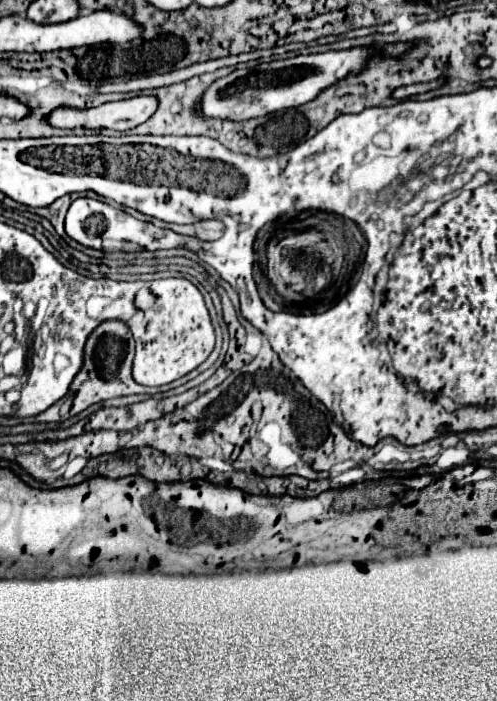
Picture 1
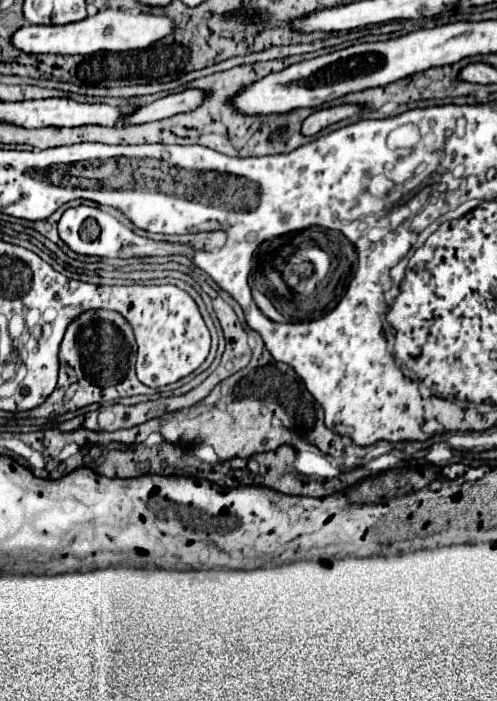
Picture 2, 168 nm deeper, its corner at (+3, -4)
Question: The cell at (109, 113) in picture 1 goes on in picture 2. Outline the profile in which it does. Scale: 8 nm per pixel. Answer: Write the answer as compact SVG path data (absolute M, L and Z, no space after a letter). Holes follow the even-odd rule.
M186 89L182 93L172 93L162 99L152 101L150 105L136 107L130 115L124 115L116 125L140 125L140 123L150 123L158 119L172 117L176 113L184 113L190 109L196 109L202 103L204 93L198 89Z

